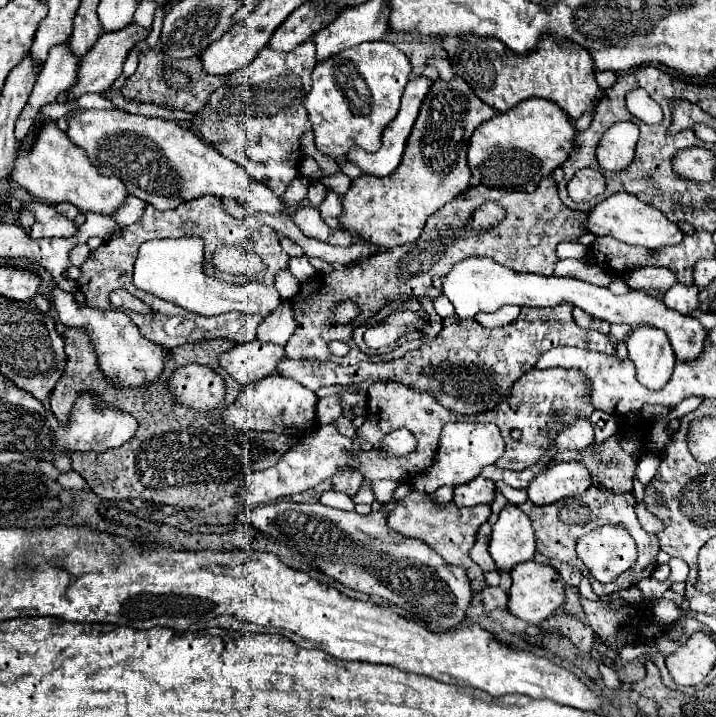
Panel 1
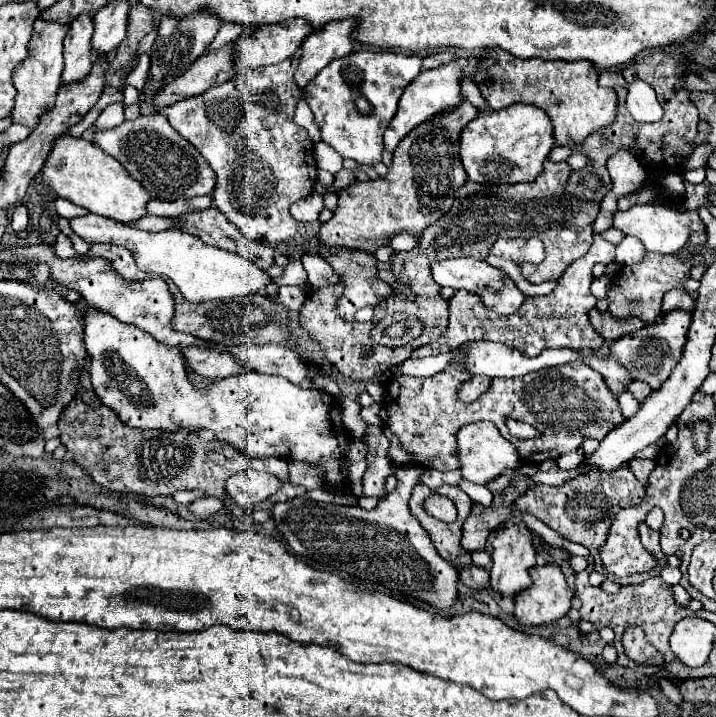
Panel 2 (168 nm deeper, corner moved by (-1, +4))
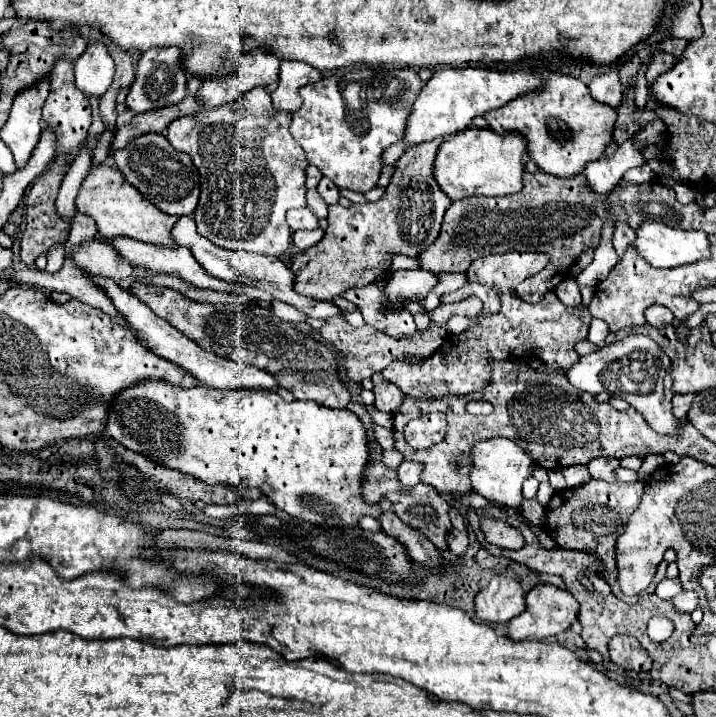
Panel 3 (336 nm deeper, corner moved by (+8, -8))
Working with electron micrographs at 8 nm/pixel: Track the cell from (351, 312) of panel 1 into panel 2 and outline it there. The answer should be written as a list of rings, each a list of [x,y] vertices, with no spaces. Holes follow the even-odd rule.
[[[327,250],[321,252],[321,256],[325,256],[325,260],[333,266],[333,270],[341,276],[341,282],[345,284],[345,294],[343,298],[337,302],[337,314],[345,320],[353,320],[355,312],[359,308],[365,308],[365,306],[377,306],[381,300],[393,296],[393,288],[389,284],[385,284],[383,280],[377,278],[377,258],[375,256],[369,256],[367,252],[359,252],[359,250]]]

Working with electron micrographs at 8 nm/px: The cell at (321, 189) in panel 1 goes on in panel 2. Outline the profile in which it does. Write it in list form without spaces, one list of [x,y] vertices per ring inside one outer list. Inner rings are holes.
[[[317,192],[291,204],[291,214],[297,222],[315,222],[319,218],[321,210],[323,210],[323,200],[321,200],[321,194],[317,194]]]

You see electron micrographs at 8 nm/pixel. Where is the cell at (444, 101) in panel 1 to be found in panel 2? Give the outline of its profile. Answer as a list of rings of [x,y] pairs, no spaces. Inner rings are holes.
[[[463,98],[459,108],[443,112],[409,132],[393,152],[393,164],[385,178],[355,182],[337,192],[339,204],[333,218],[319,230],[319,244],[325,248],[353,248],[375,254],[379,246],[401,232],[419,238],[425,228],[435,224],[451,208],[455,188],[467,182],[459,160],[459,134],[477,114],[479,110]]]

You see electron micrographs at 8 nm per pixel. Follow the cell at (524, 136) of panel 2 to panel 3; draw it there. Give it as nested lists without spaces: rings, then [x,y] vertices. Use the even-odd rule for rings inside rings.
[[[470,126],[464,132],[444,138],[434,162],[434,176],[440,188],[452,200],[470,196],[508,196],[520,192],[524,186],[524,158],[526,138],[522,138],[518,132],[498,134],[490,128]]]

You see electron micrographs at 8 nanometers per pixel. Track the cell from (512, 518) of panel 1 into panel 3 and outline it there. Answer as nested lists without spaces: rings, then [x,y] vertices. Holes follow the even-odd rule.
[[[498,574],[476,594],[476,616],[480,620],[508,622],[522,614],[524,608],[524,590],[514,576]]]

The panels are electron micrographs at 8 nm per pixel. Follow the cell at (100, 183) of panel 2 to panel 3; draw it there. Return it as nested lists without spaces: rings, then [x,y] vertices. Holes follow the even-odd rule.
[[[106,164],[92,166],[86,178],[82,180],[82,186],[76,196],[76,210],[80,214],[86,214],[94,218],[98,232],[104,238],[112,236],[128,236],[142,242],[154,242],[154,244],[166,244],[176,246],[170,240],[170,228],[178,222],[178,216],[168,216],[162,210],[158,210],[154,204],[150,204],[132,184],[128,184],[122,174]]]

